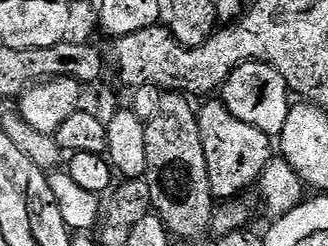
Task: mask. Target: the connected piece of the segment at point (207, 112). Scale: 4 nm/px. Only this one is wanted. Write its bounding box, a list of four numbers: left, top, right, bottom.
[198,99,274,202]

